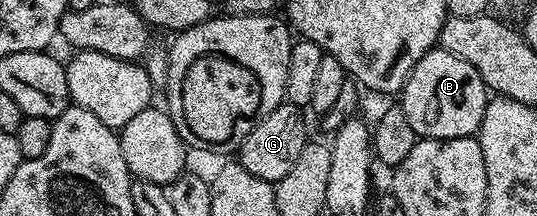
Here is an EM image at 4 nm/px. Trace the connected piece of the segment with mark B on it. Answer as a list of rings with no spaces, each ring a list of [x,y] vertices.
[[[436,49],[428,51],[426,57],[414,65],[403,91],[399,92],[398,103],[417,137],[453,139],[455,135],[475,136],[479,132],[480,117],[489,98],[488,86],[478,77],[478,69],[466,65],[462,57]]]

